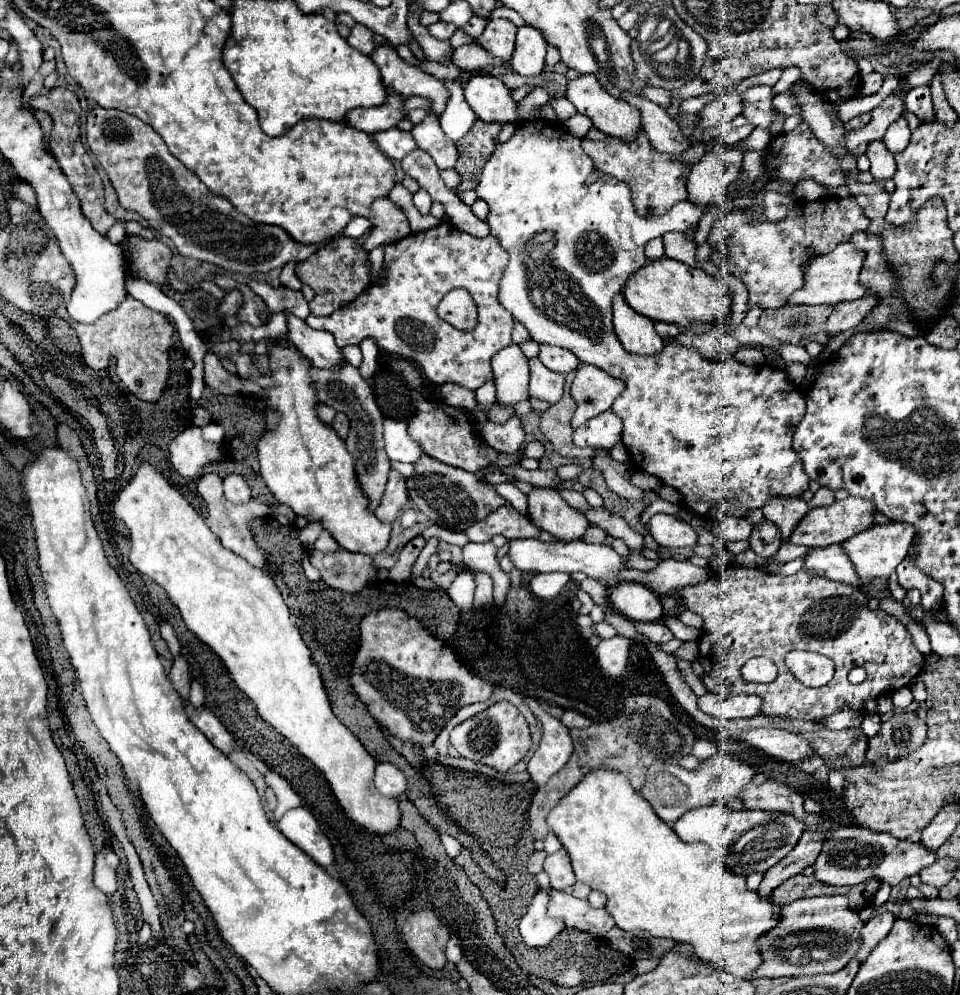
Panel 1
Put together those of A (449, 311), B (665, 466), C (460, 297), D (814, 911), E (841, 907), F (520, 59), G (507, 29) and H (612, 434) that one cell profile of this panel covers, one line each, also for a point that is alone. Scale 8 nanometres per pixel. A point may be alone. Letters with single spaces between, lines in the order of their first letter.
A C
B
D E
F
G
H

